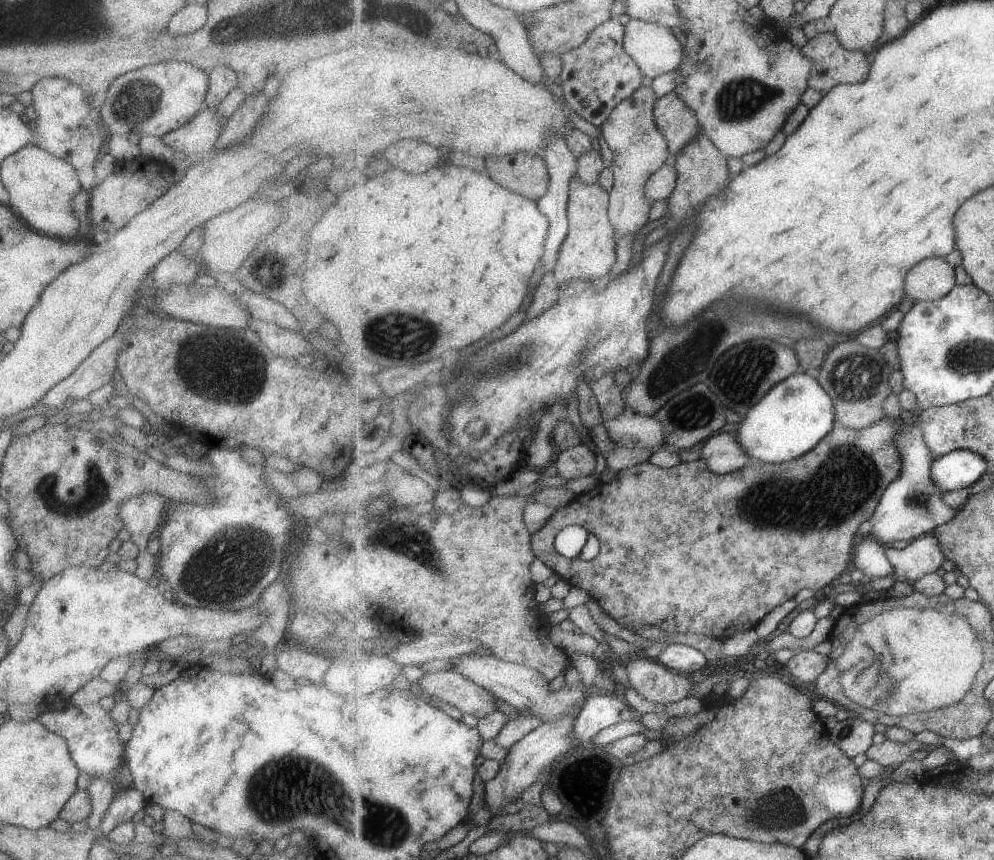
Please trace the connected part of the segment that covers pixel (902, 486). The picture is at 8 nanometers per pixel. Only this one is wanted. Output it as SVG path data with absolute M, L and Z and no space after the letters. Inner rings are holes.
M909 414L906 417L909 418L909 425L895 436L896 444L901 450L902 474L892 481L872 518L874 526L871 534L888 546L893 546L898 541L913 542L925 534L932 534L935 528L956 518L960 512L946 502L943 490L935 483L933 464L937 460L926 440L924 429L917 425L916 416Z

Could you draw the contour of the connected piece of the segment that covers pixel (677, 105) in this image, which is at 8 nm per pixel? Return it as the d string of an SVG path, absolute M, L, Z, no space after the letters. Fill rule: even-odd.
M676 90L660 97L655 111L657 123L669 140L671 152L676 156L704 131L696 111Z

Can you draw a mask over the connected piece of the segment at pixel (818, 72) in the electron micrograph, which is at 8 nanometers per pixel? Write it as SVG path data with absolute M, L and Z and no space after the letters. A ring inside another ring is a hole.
M835 31L809 39L803 50L816 61L809 85L825 94L842 82L864 82L872 68L866 50L844 48Z

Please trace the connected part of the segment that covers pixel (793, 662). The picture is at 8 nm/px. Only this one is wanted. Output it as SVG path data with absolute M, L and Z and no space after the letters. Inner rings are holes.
M802 651L794 655L786 664L785 668L802 682L808 684L817 680L826 672L829 667L830 657L816 651Z

